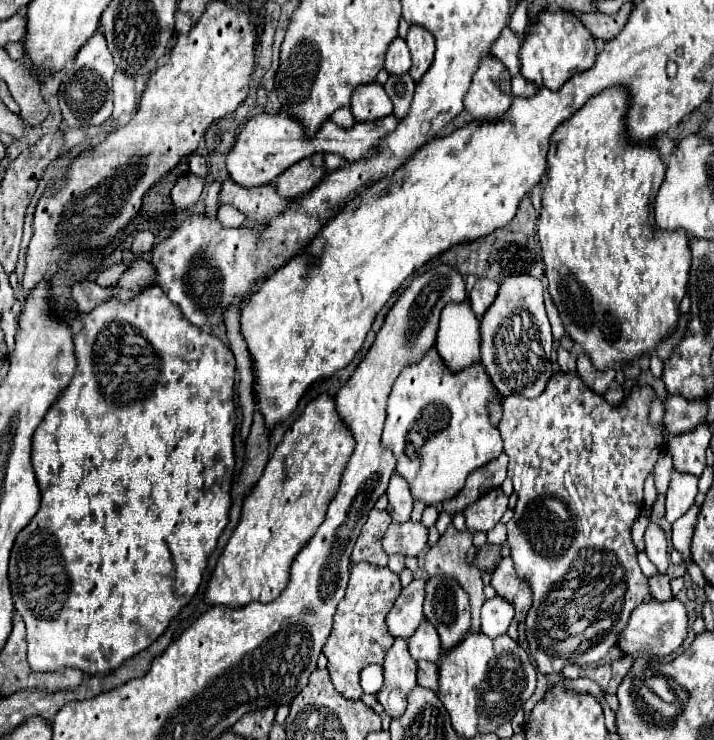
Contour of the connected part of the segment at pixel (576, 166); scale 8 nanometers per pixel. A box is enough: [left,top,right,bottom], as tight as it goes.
[538,89,692,371]

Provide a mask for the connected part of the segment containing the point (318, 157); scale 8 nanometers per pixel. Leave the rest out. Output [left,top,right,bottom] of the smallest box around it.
[274,153,326,199]

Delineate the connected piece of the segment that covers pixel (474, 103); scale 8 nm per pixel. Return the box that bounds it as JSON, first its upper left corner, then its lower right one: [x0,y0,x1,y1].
[464,57,512,119]

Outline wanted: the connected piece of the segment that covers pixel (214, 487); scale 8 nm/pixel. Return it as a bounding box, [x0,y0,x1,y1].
[10,287,236,673]

